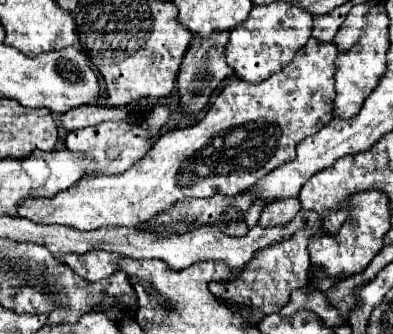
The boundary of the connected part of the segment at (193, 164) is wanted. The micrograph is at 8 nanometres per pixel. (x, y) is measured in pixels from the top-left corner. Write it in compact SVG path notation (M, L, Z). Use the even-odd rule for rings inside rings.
M315 37L297 51L291 63L273 73L269 79L261 83L249 83L243 79L233 79L229 85L221 89L217 99L207 109L205 117L185 129L173 129L163 133L149 153L135 163L125 175L103 175L97 179L79 181L69 191L57 193L53 199L25 199L21 203L21 215L35 223L61 223L69 227L77 227L83 231L99 229L99 227L115 227L125 225L133 227L137 219L153 219L155 215L169 211L175 203L183 199L209 199L213 195L237 195L237 191L245 191L257 179L279 167L281 163L293 159L295 147L309 135L317 133L323 125L327 125L333 117L333 75L335 75L337 47L335 43L319 43Z

